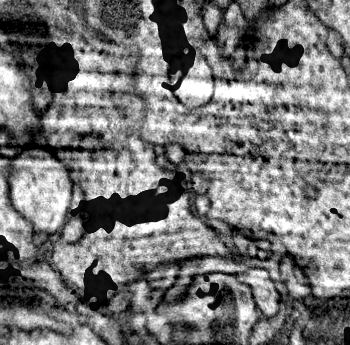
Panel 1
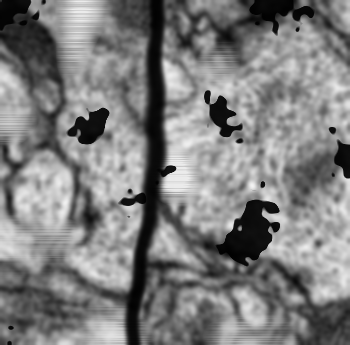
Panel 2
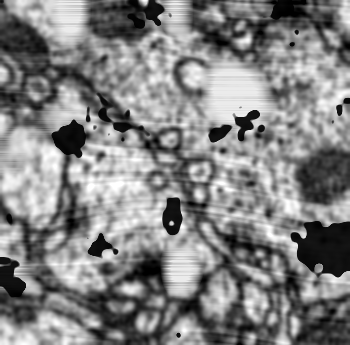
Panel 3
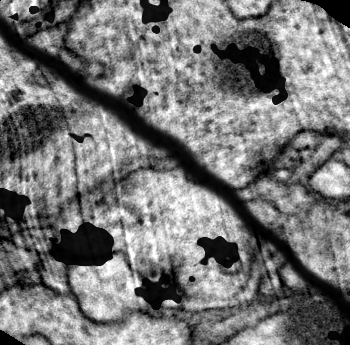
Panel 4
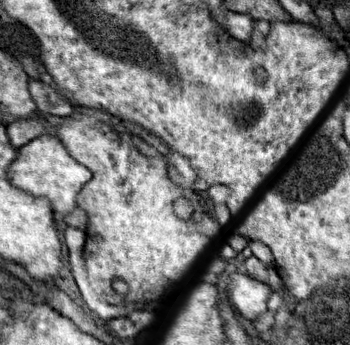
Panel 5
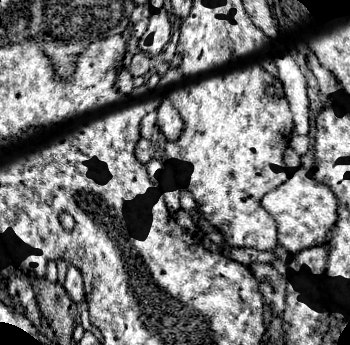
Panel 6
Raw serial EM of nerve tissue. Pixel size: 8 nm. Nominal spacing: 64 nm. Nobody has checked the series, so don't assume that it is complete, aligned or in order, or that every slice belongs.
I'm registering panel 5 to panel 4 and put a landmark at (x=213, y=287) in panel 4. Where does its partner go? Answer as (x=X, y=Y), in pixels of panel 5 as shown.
(x=95, y=278)

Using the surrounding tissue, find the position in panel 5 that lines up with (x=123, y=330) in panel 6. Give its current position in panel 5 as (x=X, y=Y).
(x=157, y=20)

